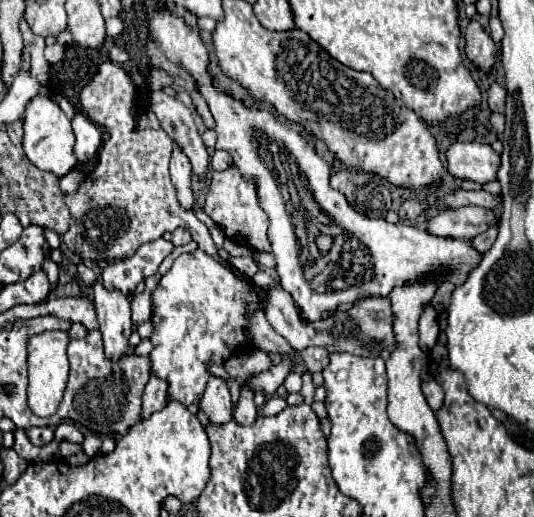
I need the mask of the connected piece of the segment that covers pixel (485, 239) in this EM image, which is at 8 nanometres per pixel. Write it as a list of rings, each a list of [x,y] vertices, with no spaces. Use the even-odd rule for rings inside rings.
[[[492,224],[492,228],[488,228],[486,232],[482,232],[480,236],[474,236],[474,238],[470,240],[470,246],[476,248],[480,254],[484,254],[484,252],[488,252],[488,248],[494,244],[496,236],[498,236],[498,226]]]

